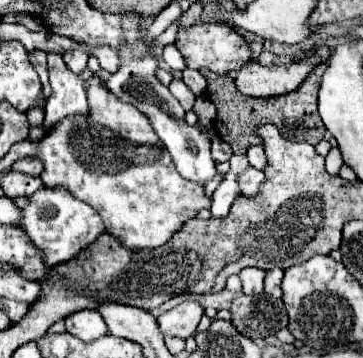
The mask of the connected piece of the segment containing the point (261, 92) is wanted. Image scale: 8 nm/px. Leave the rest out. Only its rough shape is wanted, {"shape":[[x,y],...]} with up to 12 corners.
{"shape":[[329,49],[287,65],[245,63],[239,93],[277,97],[295,91]]}

